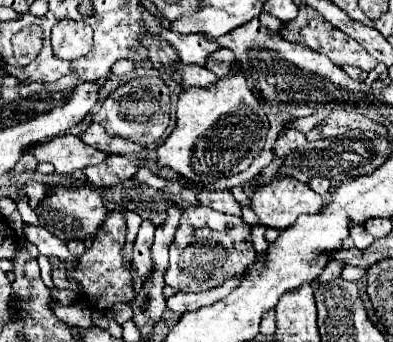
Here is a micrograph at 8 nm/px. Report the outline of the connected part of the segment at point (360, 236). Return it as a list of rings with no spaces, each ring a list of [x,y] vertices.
[[[360,226],[360,228],[352,228],[350,238],[354,240],[354,246],[356,246],[358,250],[364,250],[364,248],[368,248],[368,246],[374,242],[374,238],[372,238],[362,226]]]

